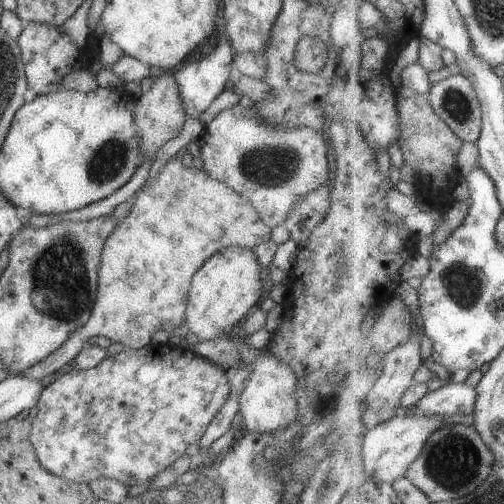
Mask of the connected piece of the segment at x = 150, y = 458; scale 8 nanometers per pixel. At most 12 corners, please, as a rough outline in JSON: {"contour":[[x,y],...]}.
{"contour":[[167,343],[43,388],[30,442],[79,483],[145,483],[228,400]]}

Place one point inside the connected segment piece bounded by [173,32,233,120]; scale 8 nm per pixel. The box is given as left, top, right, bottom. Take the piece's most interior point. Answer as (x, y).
(199, 83)

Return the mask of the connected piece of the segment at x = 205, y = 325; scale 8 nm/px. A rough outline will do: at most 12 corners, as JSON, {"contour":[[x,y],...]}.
{"contour":[[224,247],[193,276],[185,325],[230,332],[262,298],[261,264]]}

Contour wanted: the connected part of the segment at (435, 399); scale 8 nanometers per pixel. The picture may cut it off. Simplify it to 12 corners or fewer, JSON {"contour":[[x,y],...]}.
{"contour":[[448,381],[411,414],[475,414],[479,392]]}

